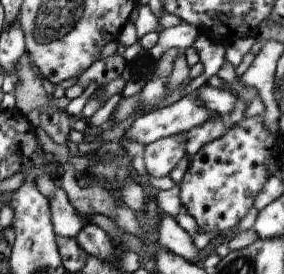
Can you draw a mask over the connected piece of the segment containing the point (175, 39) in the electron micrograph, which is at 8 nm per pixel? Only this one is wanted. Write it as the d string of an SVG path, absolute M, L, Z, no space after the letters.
M186 22L168 27L159 32L159 38L155 46L146 50L147 56L151 56L154 61L159 61L161 56L170 48L187 49L192 47L197 36L199 36L199 30Z

